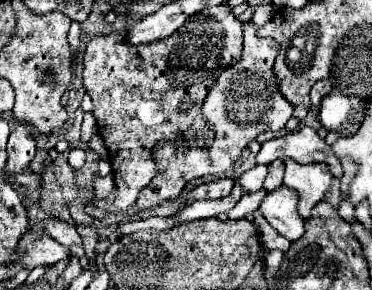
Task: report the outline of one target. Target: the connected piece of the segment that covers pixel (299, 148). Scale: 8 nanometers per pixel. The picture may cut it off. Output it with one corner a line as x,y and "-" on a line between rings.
301,127
299,131
287,131
285,137
269,139
261,143
261,151
257,153
257,165
269,165
275,159
293,159
297,163
325,163
333,177
341,177
343,169
339,159
333,155
331,147
321,139
315,129

